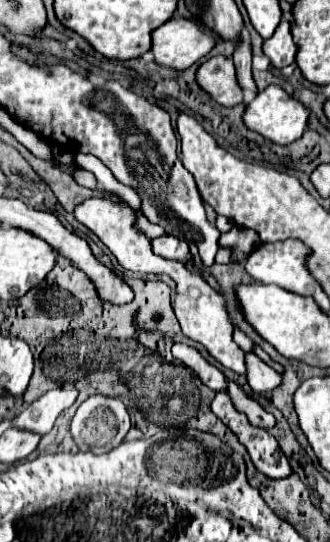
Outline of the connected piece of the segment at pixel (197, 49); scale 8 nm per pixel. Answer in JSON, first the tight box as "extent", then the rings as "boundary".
{"extent":[151,17,215,69],"boundary":[[[173,17],[151,33],[151,41],[155,63],[171,69],[187,69],[213,49],[215,35],[203,33],[189,19]]]}

